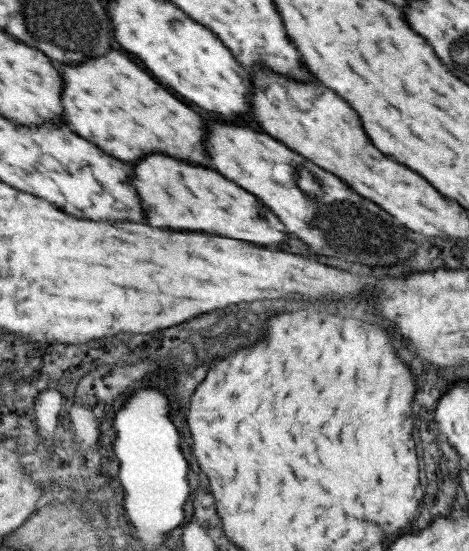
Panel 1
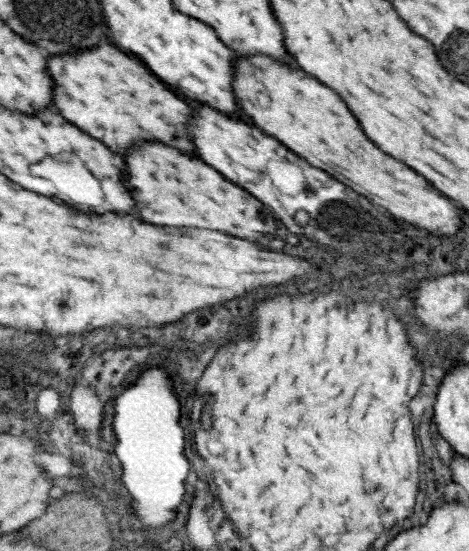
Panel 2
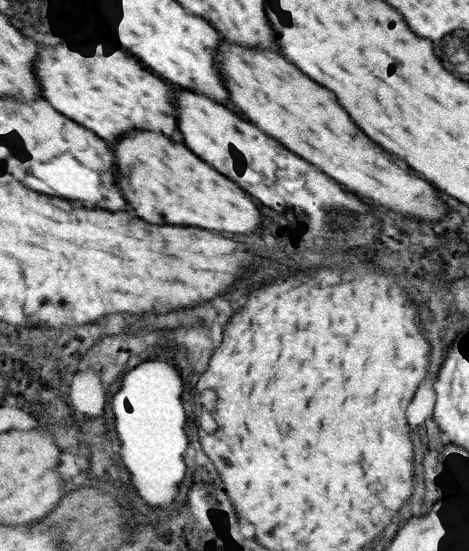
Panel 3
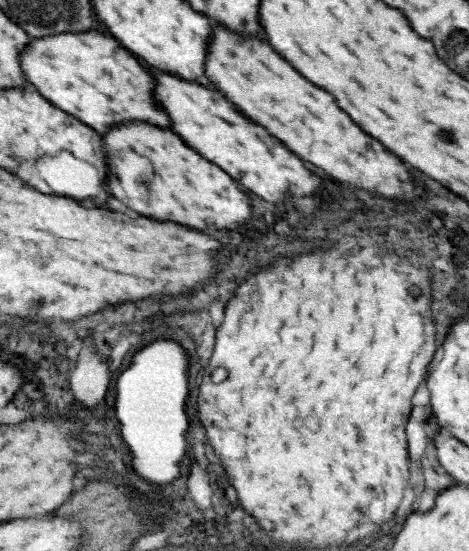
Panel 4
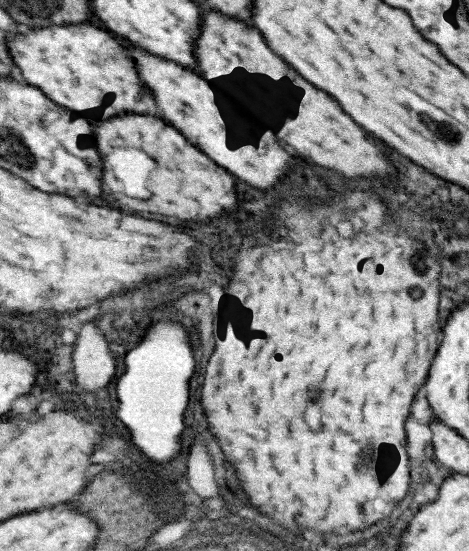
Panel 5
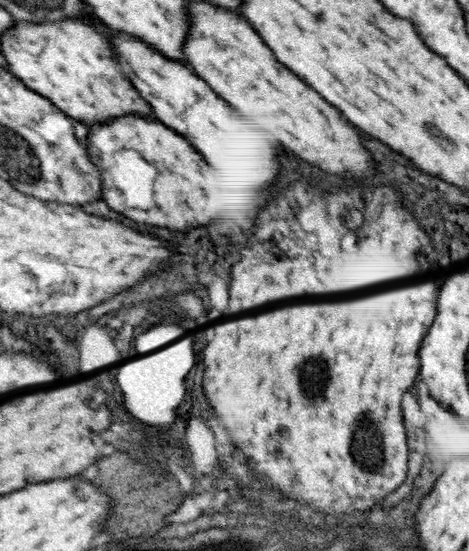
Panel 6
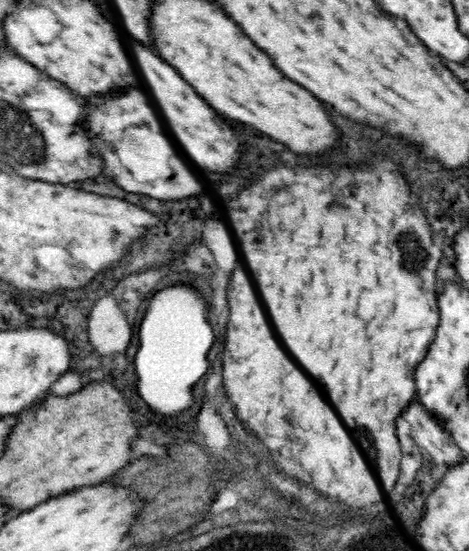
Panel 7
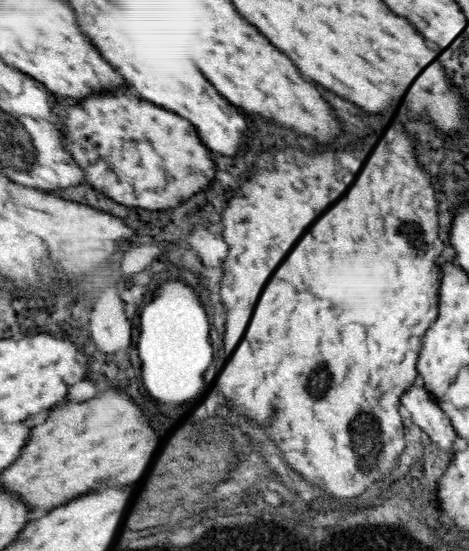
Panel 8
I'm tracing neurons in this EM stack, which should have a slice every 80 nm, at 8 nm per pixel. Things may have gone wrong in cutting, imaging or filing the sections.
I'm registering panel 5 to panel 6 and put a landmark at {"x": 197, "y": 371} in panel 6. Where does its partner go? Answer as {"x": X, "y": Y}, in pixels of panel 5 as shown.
{"x": 200, "y": 381}

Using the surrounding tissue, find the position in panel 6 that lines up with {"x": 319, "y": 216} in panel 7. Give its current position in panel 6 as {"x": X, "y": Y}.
{"x": 333, "y": 224}

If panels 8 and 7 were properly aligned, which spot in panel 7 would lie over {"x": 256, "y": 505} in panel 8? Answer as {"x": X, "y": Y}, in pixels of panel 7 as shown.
{"x": 271, "y": 507}

